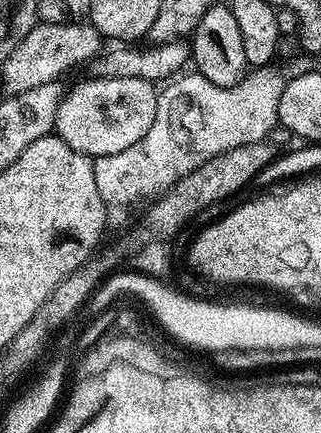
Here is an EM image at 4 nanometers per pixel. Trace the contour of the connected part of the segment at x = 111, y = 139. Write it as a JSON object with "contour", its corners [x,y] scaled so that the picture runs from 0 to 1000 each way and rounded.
{"contour":[[[299,176],[234,194],[181,236],[168,300],[221,344],[277,365],[380,351],[433,326],[483,279],[492,208],[452,180]]]}

